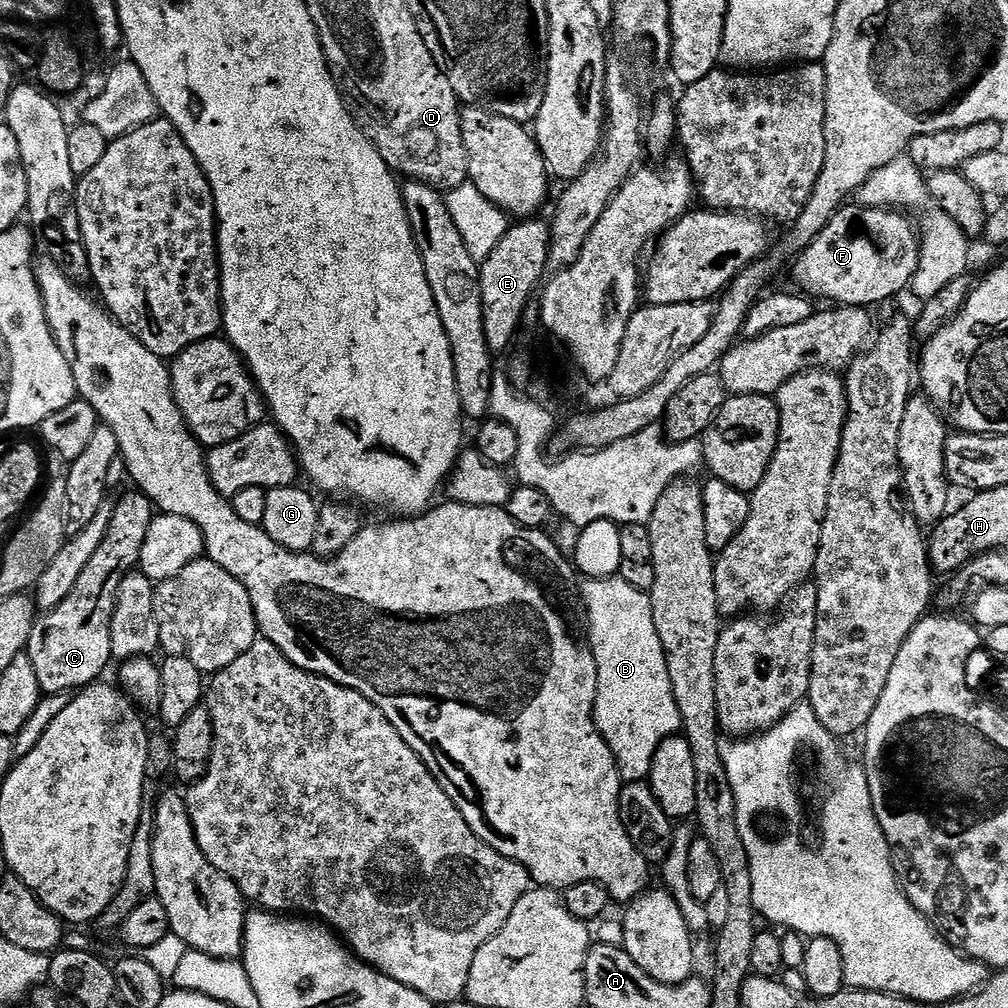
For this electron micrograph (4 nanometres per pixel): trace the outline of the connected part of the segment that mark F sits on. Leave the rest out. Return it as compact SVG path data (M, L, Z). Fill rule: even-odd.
M855 202L840 208L834 218L806 246L806 250L795 257L796 280L809 297L821 296L824 300L832 300L833 305L845 308L871 309L872 304L880 304L900 291L907 289L915 271L918 270L920 257L920 237L915 223L908 220L903 211L891 208L863 208Z

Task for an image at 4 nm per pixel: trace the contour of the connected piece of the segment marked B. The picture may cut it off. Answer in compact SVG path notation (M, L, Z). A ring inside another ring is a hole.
M619 575L606 578L584 578L579 581L580 599L586 613L588 643L598 666L598 686L596 687L596 728L610 746L624 782L647 781L650 766L658 746L666 738L681 731L678 702L674 702L674 690L670 686L670 670L666 670L666 654L662 650L662 638L654 630L652 598L647 591L636 589Z

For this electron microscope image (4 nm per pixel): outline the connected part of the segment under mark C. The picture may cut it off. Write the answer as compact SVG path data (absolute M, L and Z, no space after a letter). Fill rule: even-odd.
M131 490L120 501L115 501L110 526L106 530L106 538L102 538L102 546L90 558L86 570L78 578L74 590L62 601L53 612L41 615L32 628L28 639L26 654L30 662L34 662L34 674L38 674L38 686L41 693L50 696L72 694L81 688L87 688L101 679L107 664L113 663L110 646L110 622L114 614L114 602L118 594L118 586L126 574L139 565L142 545L146 542L146 534L150 530L150 522L154 515L152 499L139 490Z

